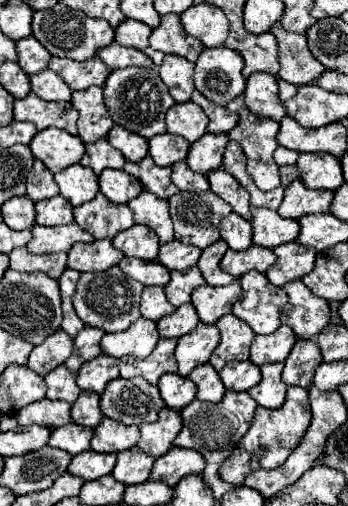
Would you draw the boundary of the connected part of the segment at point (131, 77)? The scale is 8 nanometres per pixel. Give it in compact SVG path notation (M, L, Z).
M124 68L124 70L112 70L104 84L104 102L108 106L108 112L114 120L114 124L136 132L144 138L152 138L156 134L164 134L164 116L168 108L174 104L174 98L168 94L168 86L162 82L158 72L148 68Z

